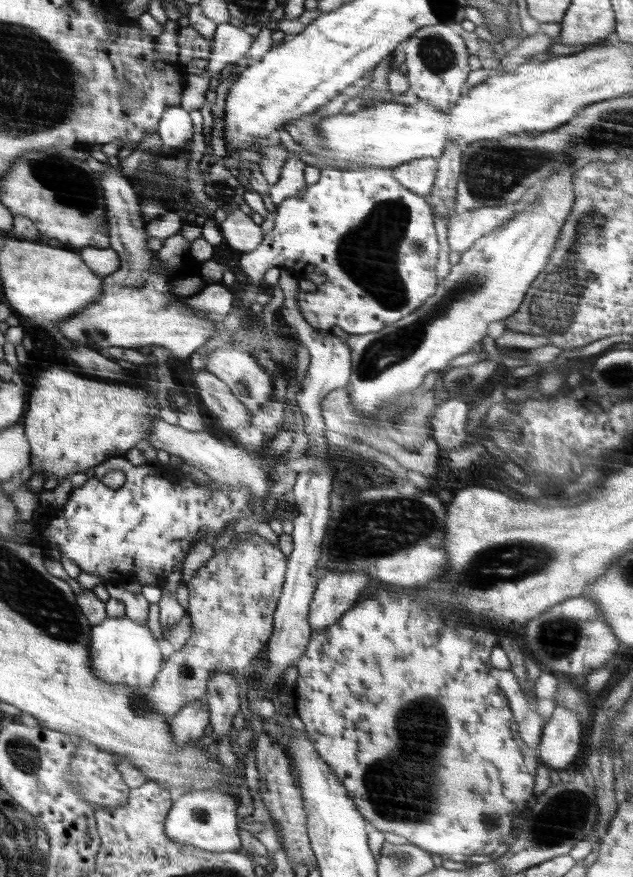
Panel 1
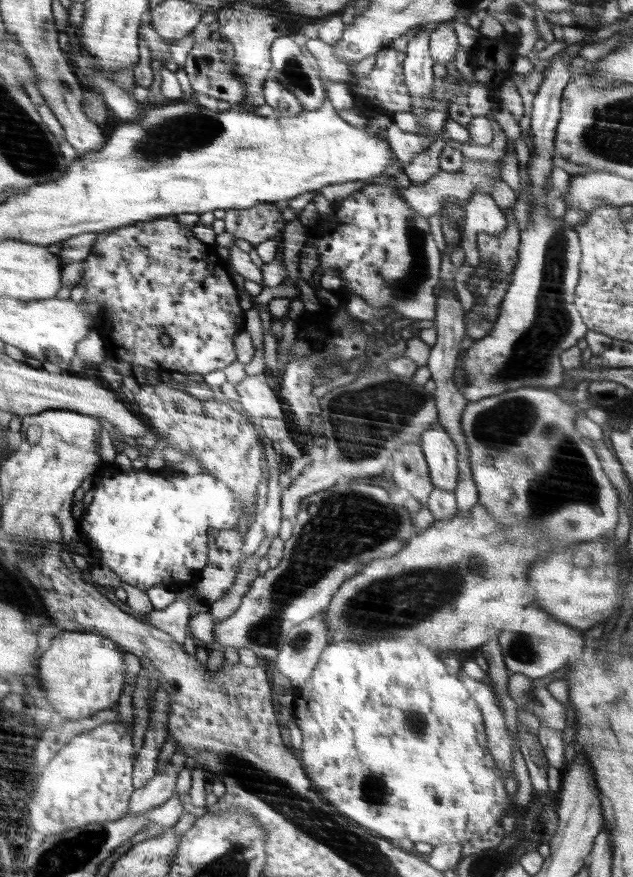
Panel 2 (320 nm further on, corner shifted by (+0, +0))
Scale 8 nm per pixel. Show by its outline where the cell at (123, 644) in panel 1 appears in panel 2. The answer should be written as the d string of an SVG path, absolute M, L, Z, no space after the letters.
M64 631L38 659L40 690L54 713L66 720L80 720L114 708L124 686L121 646L103 634Z

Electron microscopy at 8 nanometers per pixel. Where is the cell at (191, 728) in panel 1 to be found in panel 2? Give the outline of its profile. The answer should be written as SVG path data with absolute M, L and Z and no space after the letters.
M171 760L162 771L156 770L155 775L146 786L135 789L135 792L132 793L130 805L124 816L144 814L147 810L154 810L164 804L164 801L173 796L178 773Z

